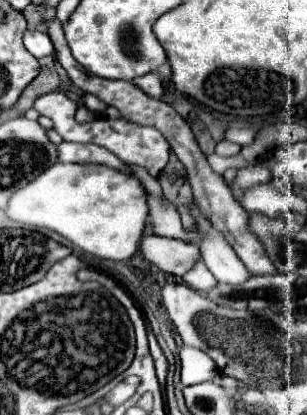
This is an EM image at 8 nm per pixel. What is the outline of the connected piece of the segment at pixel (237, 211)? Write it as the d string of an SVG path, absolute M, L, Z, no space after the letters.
M56 18L54 20L46 20L46 24L48 24L48 34L50 34L52 42L54 42L54 48L58 50L58 62L68 72L68 78L72 80L72 84L76 88L80 88L82 92L88 92L88 94L98 96L108 106L116 106L126 120L138 122L142 126L156 128L168 140L168 144L172 146L174 154L180 158L180 162L186 166L186 170L188 170L188 182L190 182L192 194L194 194L194 202L196 202L198 210L202 212L202 216L206 216L210 220L210 224L226 238L226 242L234 248L234 252L238 254L238 258L244 262L244 266L252 274L272 274L276 268L272 266L272 262L266 256L266 252L264 252L262 244L258 242L258 238L248 230L248 212L234 200L232 192L226 188L226 184L220 178L220 174L212 172L210 164L206 162L206 156L200 152L200 148L196 144L196 138L194 138L188 122L182 116L178 116L178 112L172 106L168 106L162 100L148 98L132 82L124 82L124 80L102 80L102 78L96 78L96 76L88 78L88 74L84 72L84 68L74 60L68 44L66 44L62 26L58 24L58 20Z

